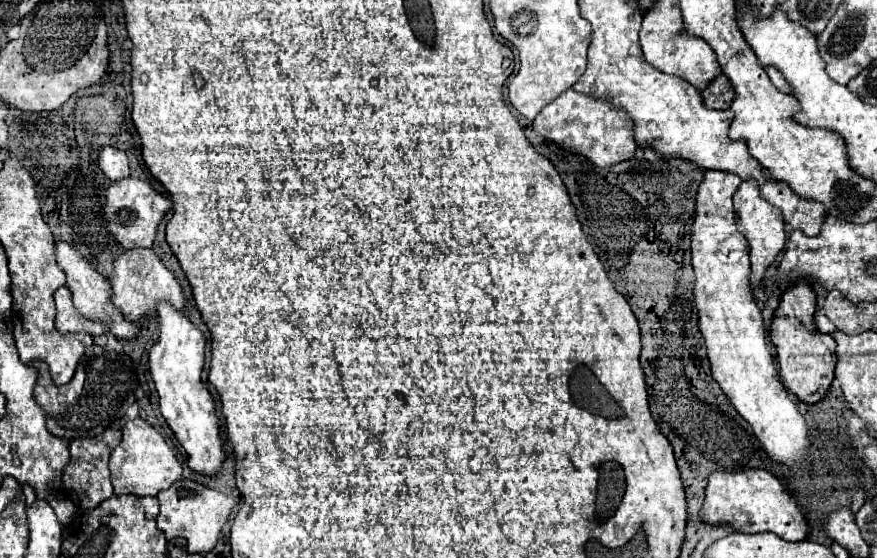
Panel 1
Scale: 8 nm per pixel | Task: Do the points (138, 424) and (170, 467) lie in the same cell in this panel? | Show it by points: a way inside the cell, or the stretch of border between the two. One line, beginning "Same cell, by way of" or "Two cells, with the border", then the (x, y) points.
Same cell, by way of (159, 443)

